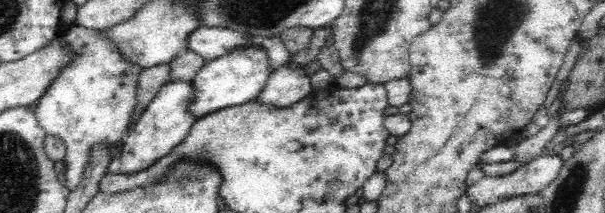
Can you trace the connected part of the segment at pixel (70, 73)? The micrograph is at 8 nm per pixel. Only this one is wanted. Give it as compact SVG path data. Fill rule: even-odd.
M71 25L58 36L75 52L56 81L52 81L48 91L36 101L34 113L47 136L59 137L65 143L66 181L63 183L71 192L84 177L90 149L96 143L107 143L113 149L112 159L122 151L124 139L135 123L132 113L138 103L137 86L144 69L124 60L116 44L100 30Z

